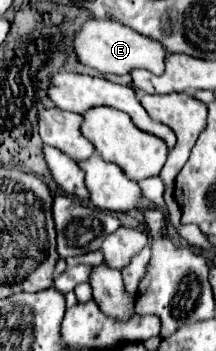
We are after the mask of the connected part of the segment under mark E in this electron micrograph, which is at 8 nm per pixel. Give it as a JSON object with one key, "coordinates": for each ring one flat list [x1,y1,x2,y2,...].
{"coordinates":[[88,20,74,38,74,50,78,54,78,60,86,66,92,66,100,70,102,74,130,74,134,68,150,70,152,74,164,72,164,58,168,56,168,50,148,36,140,36,132,28,114,22,114,20]]}

